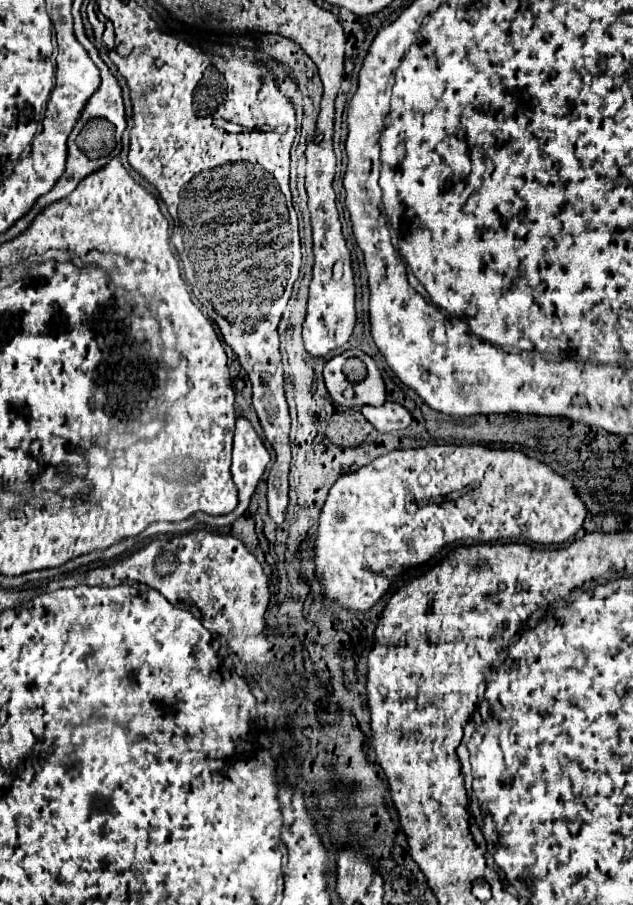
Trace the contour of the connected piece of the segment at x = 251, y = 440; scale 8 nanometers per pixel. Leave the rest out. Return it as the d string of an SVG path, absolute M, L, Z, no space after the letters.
M239 416L239 418L237 418L237 428L235 428L233 464L231 464L231 474L233 474L233 480L235 480L235 484L237 484L237 488L239 488L239 506L237 506L229 516L221 516L221 518L197 514L197 516L191 518L191 520L197 518L197 522L195 522L193 528L197 528L197 526L223 528L223 526L231 526L239 516L243 516L243 512L247 510L247 506L249 506L249 502L251 502L251 496L253 496L253 492L255 492L255 488L257 488L257 482L261 480L261 476L263 476L269 460L271 460L271 456L269 456L269 452L267 452L267 448L265 448L265 444L263 444L263 440L261 440L261 438L257 436L257 432L253 430L251 422L249 422L245 416Z

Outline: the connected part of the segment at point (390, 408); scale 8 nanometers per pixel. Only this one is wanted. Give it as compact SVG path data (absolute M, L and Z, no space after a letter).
M385 402L383 406L363 406L361 414L379 432L395 432L411 424L411 414L397 402Z

